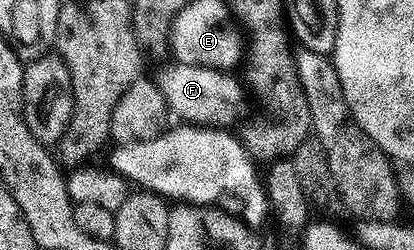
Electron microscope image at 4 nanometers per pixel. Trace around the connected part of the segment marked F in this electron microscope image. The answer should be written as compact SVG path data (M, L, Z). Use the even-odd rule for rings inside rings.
M171 62L164 64L154 73L157 86L168 103L168 111L173 117L181 116L181 121L193 126L231 129L231 124L239 125L245 119L244 111L248 108L249 93L245 85L235 75L219 72L217 68L194 66ZM240 120L240 121L239 121Z

